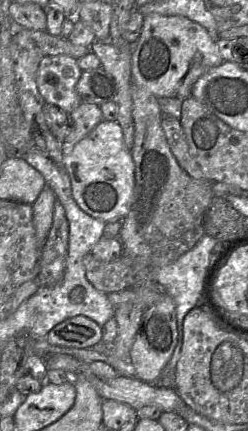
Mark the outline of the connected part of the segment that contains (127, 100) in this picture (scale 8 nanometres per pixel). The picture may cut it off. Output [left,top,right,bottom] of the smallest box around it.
[90,40,135,149]

